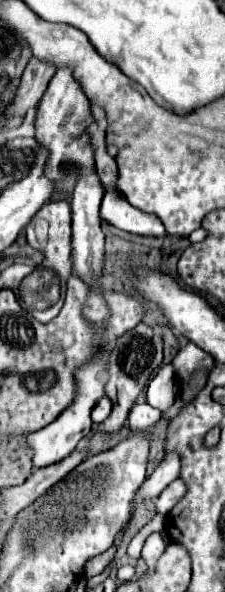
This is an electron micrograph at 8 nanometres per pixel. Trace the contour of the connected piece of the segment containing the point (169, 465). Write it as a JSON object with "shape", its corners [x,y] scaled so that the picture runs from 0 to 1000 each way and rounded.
{"shape":[[[747,764],[729,770],[729,777],[702,784],[702,791],[676,797],[676,804],[658,811],[640,811],[631,824],[613,828],[613,838],[604,838],[596,851],[640,845],[640,841],[711,838],[711,831],[800,804],[800,794],[809,794],[800,770],[782,764]]]}

